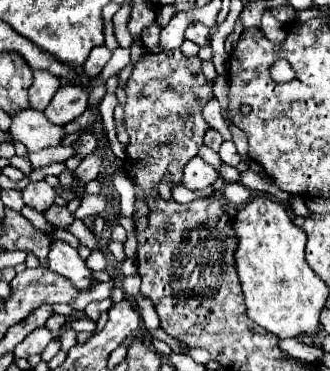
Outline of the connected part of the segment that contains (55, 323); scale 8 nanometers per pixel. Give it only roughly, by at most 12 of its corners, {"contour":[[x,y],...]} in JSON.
{"contour":[[51,315],[45,327],[57,339],[59,329],[67,321],[65,315]]}

